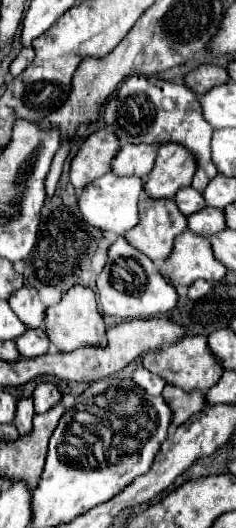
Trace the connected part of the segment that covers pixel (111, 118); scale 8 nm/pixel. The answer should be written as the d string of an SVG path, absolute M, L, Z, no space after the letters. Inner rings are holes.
M131 76L121 88L107 100L103 112L105 124L113 128L119 142L125 144L167 144L175 142L187 146L197 160L197 172L193 178L193 188L203 190L211 178L217 176L217 168L211 162L211 134L213 126L203 120L197 96L183 84L167 82L157 76Z

